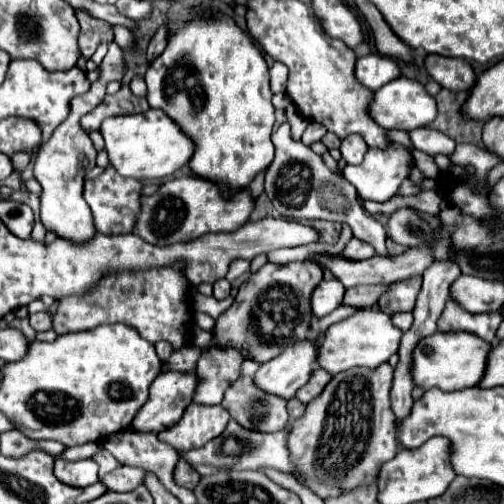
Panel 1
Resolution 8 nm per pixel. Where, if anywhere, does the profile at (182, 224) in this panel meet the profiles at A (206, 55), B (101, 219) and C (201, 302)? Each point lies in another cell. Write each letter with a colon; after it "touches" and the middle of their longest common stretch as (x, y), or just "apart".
A: touches (217, 185)
B: touches (137, 214)
C: apart

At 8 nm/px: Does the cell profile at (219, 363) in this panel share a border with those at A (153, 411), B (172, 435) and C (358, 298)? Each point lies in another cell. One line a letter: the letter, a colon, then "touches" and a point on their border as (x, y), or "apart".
A: touches (197, 385)
B: touches (206, 403)
C: apart

